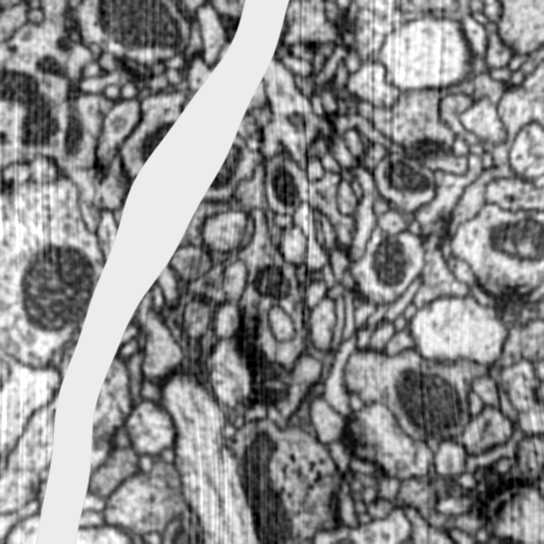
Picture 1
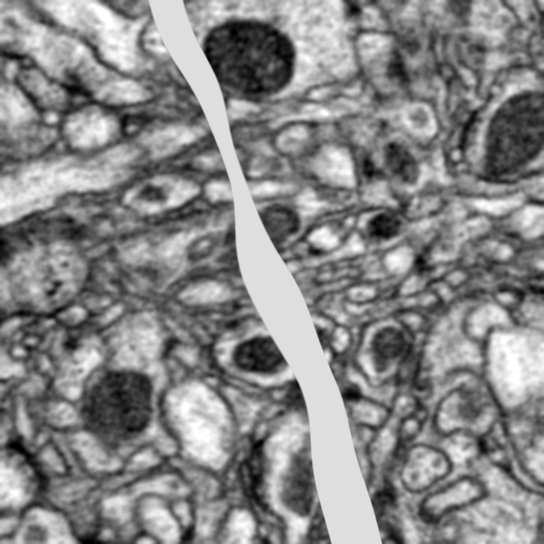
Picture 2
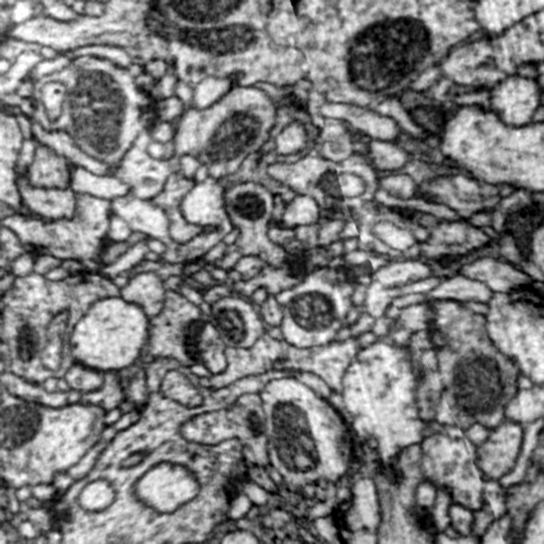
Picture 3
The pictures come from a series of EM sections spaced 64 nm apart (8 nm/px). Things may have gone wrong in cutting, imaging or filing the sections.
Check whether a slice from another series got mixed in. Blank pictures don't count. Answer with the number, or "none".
none

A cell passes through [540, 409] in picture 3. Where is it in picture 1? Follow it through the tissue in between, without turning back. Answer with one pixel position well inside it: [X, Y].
[449, 461]

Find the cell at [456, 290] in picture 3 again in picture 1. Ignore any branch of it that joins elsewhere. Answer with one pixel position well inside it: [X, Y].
[336, 395]

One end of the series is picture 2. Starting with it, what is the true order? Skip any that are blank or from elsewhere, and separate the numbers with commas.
2, 1, 3

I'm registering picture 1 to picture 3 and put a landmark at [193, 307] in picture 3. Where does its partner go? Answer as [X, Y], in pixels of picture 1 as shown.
[386, 135]

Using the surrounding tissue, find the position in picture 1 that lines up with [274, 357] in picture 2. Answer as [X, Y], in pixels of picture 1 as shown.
[395, 254]

